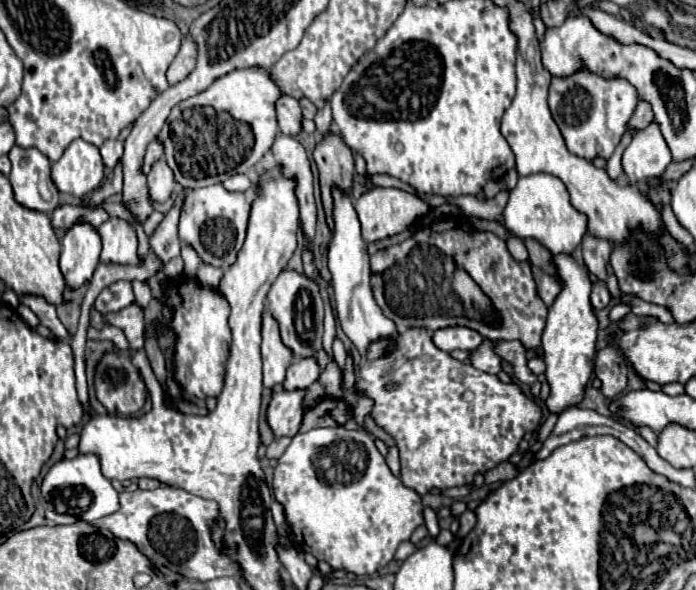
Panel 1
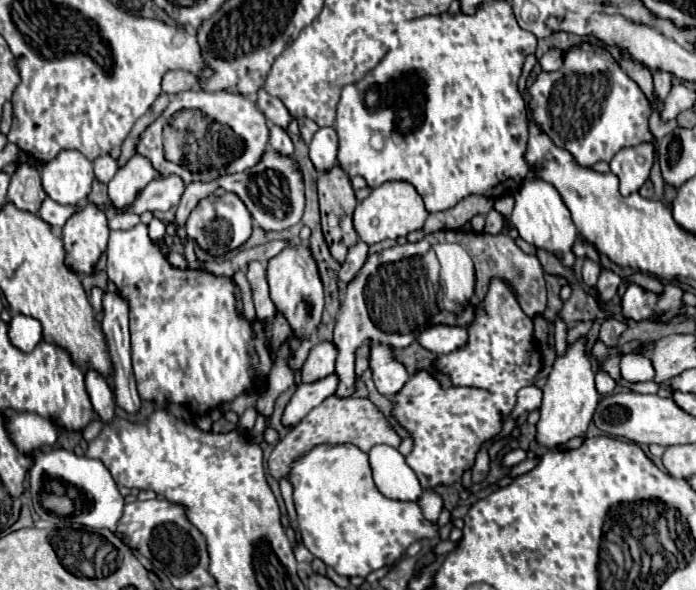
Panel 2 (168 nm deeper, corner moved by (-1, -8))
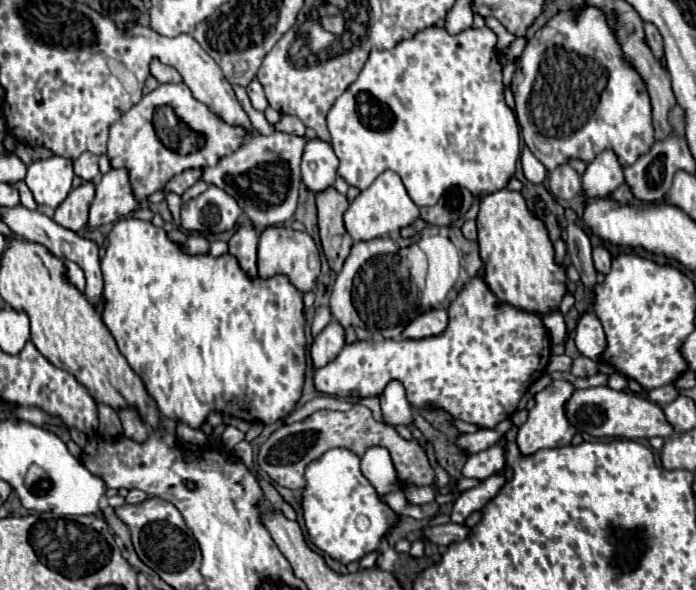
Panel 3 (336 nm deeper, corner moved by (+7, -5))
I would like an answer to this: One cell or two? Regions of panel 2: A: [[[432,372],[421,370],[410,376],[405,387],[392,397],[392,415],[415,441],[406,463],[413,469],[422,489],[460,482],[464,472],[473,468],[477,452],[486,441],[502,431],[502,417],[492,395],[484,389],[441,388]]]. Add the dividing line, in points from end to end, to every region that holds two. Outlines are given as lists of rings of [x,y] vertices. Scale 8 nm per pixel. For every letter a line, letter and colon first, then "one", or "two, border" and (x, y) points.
A: one

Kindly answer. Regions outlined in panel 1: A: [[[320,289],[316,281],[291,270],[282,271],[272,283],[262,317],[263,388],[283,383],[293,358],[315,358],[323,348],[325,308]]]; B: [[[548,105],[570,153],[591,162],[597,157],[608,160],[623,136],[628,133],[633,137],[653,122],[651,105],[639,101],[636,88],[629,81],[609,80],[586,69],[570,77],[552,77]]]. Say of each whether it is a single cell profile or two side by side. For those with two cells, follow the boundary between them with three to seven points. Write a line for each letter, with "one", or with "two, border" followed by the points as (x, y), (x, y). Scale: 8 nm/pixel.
A: two, border (266, 306), (271, 316), (277, 322), (281, 342), (291, 352), (293, 357)
B: two, border (639, 101), (627, 120), (627, 132)

